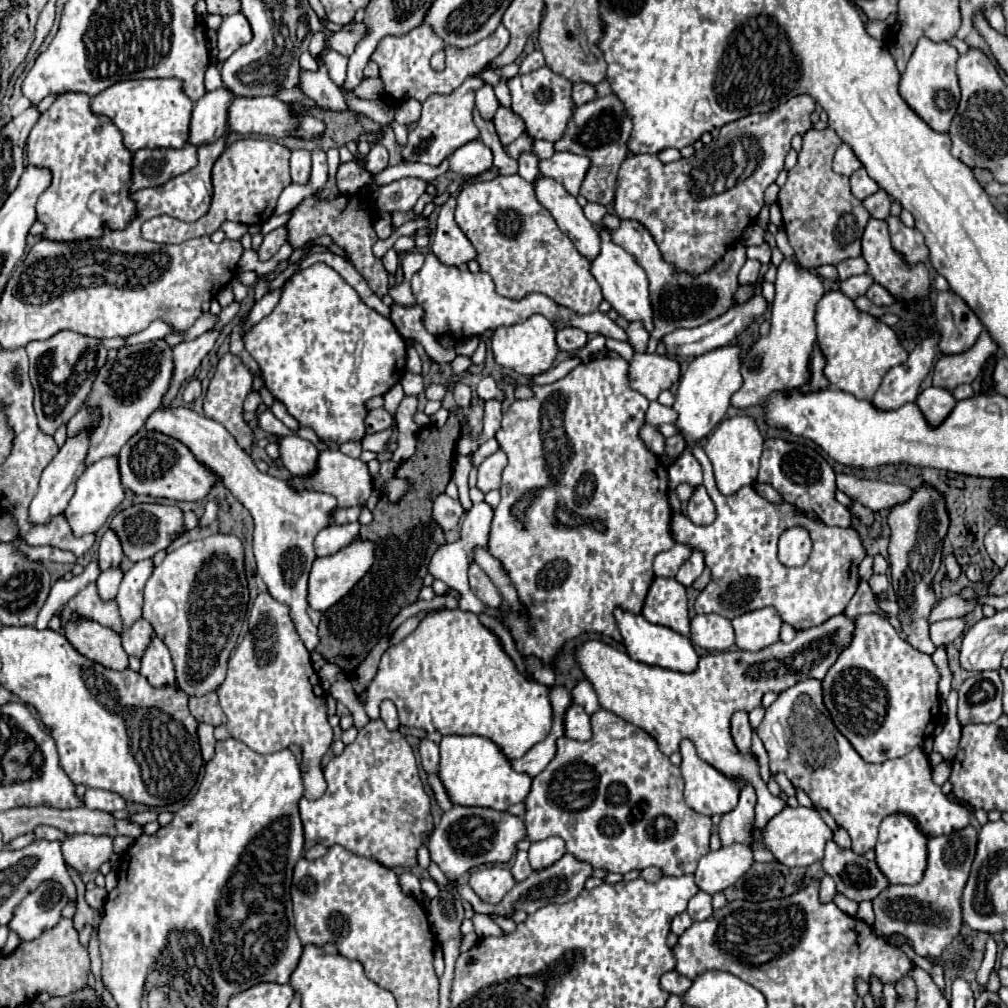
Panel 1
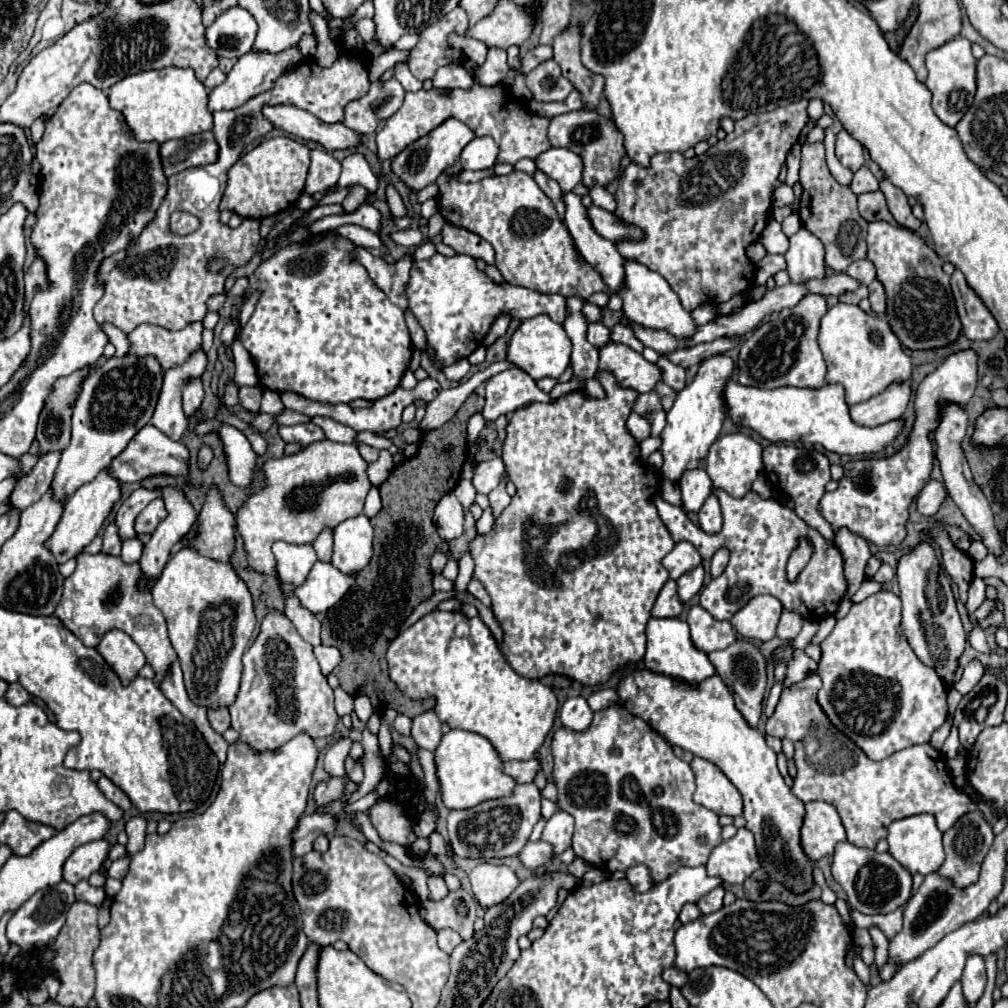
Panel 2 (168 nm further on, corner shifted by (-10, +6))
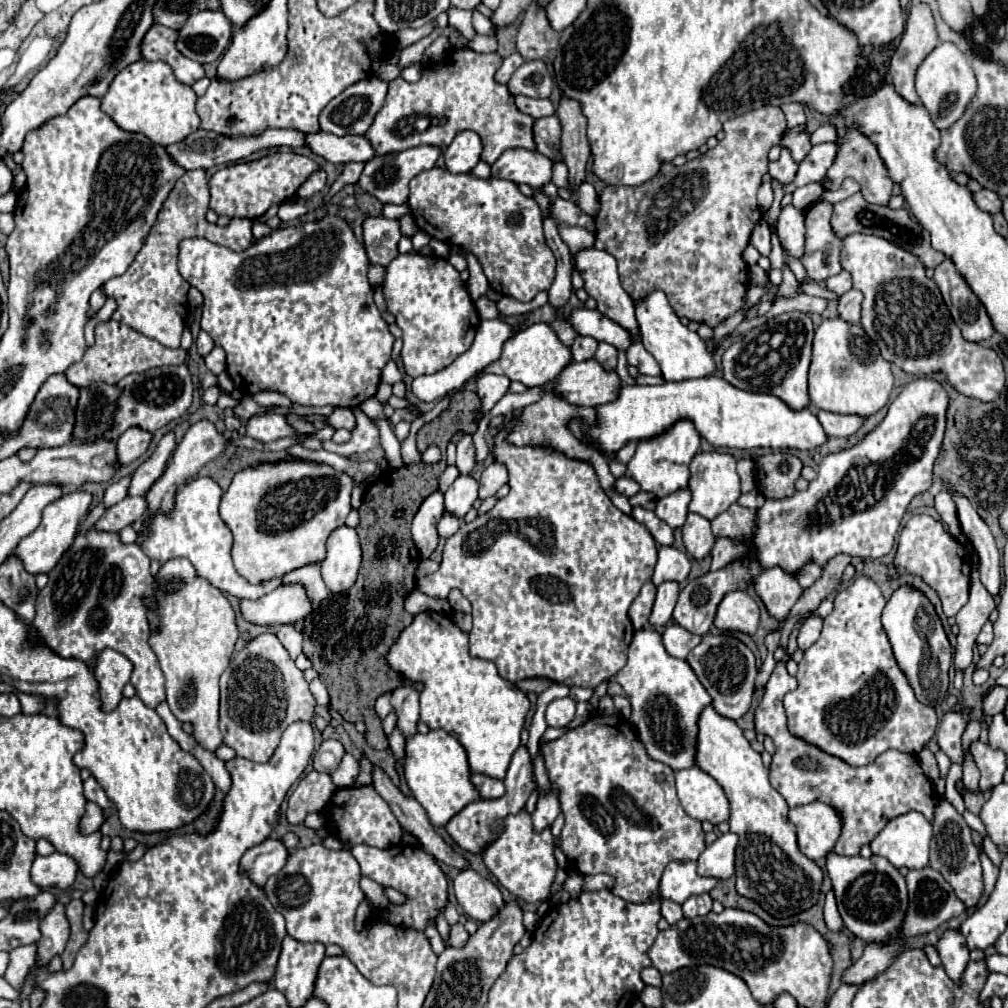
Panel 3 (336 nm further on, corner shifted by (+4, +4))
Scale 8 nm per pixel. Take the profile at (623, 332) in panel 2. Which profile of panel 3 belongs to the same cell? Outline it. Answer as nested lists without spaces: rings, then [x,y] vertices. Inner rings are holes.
[[[599,342],[599,348],[595,352],[595,360],[599,360],[603,364],[605,370],[613,370],[617,366],[617,348],[607,344],[607,342]]]

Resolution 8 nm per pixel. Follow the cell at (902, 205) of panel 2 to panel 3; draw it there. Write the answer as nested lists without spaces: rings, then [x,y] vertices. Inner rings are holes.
[[[847,120],[847,134],[845,134],[845,140],[843,144],[839,146],[839,152],[837,152],[837,158],[833,162],[833,166],[827,170],[827,178],[829,178],[829,184],[827,188],[829,190],[837,190],[837,186],[845,180],[845,178],[853,178],[861,184],[861,192],[863,192],[863,198],[869,202],[869,204],[879,204],[879,206],[887,206],[889,204],[889,198],[891,198],[891,190],[893,190],[893,182],[889,182],[887,174],[885,174],[885,166],[877,154],[877,148],[869,142],[869,138],[865,138],[863,134],[857,134],[857,130],[851,126],[851,122]]]

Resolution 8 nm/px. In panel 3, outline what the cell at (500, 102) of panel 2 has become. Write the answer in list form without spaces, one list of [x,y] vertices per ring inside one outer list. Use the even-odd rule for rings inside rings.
[[[463,48],[451,50],[441,62],[427,66],[421,80],[415,84],[409,84],[403,78],[391,80],[385,106],[365,134],[375,154],[381,156],[401,152],[419,144],[435,144],[447,148],[463,130],[473,130],[481,136],[481,160],[489,166],[505,150],[535,150],[535,120],[527,114],[521,114],[507,86],[497,84],[495,80],[495,72],[501,68],[501,62],[503,58],[499,54],[477,54],[471,48]]]

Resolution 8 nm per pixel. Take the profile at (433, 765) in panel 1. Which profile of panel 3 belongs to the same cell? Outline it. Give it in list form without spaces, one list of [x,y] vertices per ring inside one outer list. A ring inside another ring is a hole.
[[[397,688],[391,694],[391,704],[397,714],[397,728],[409,740],[417,734],[419,724],[419,694],[413,688]]]

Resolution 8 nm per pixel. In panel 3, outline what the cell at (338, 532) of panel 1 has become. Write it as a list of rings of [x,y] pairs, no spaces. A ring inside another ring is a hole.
[[[351,526],[335,528],[327,538],[327,556],[321,562],[321,574],[331,592],[343,592],[357,580],[361,564],[361,546],[357,530]]]

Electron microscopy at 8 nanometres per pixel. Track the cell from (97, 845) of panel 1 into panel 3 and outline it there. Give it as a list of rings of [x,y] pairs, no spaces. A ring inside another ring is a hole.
[[[53,852],[51,856],[37,856],[31,866],[31,880],[47,890],[47,888],[59,888],[67,890],[73,886],[79,872],[79,864],[69,856],[61,852]]]

